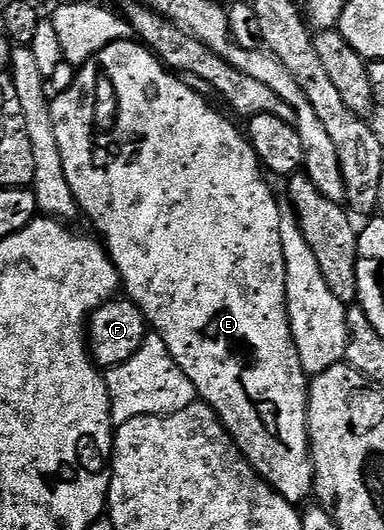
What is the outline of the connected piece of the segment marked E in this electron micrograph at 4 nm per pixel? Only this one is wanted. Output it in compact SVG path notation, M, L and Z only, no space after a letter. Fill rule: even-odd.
M133 39L115 40L101 52L101 59L103 59L103 67L107 70L108 77L116 79L115 91L119 94L119 101L117 100L117 132L119 131L119 139L123 143L113 144L108 151L97 151L93 150L92 147L83 147L81 144L73 142L72 137L68 135L63 135L58 138L58 149L62 159L63 171L69 189L72 190L72 197L79 206L80 212L82 212L85 217L87 214L88 221L95 226L96 232L94 231L94 234L101 240L102 246L105 248L107 254L110 255L111 262L115 265L115 270L118 271L119 282L122 290L124 292L127 290L127 292L125 292L126 298L130 300L130 302L136 303L143 314L144 319L147 320L150 330L154 332L154 334L159 337L160 341L163 342L164 346L167 347L173 361L185 373L185 377L189 377L189 381L193 381L198 398L215 410L219 422L223 424L228 435L231 436L231 442L242 451L243 458L255 468L259 478L267 480L267 483L272 487L273 491L276 491L279 495L283 495L292 505L299 505L299 502L301 502L306 495L310 496L313 491L313 468L309 462L309 440L307 438L307 393L305 390L305 375L297 366L296 360L293 358L290 324L287 321L287 262L283 256L283 245L279 242L279 221L281 218L281 212L279 212L278 205L275 204L274 197L271 196L270 189L267 188L266 181L263 180L264 172L261 170L261 164L259 160L255 158L251 146L246 138L241 134L240 128L238 131L229 120L222 119L222 117L206 103L208 100L194 91L192 87L180 78L178 74L172 73L168 70L168 68L157 58L154 51L140 45Z

